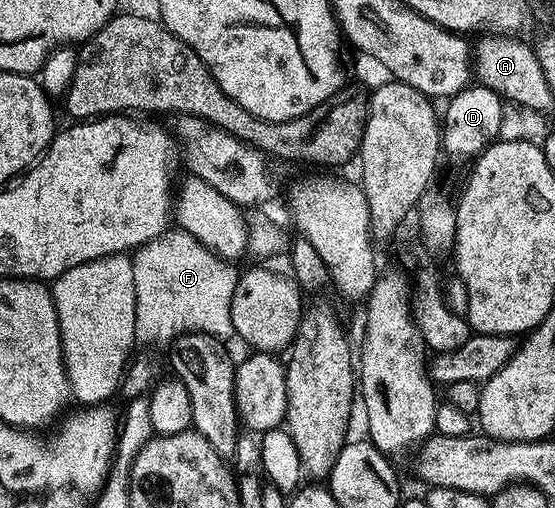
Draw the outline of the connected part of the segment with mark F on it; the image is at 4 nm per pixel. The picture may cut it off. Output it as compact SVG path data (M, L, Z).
M174 229L167 232L164 236L144 244L143 247L137 248L133 254L133 265L135 283L135 333L139 342L150 341L158 343L166 341L166 343L170 343L185 334L205 334L213 335L219 339L227 339L226 337L232 337L235 334L231 321L231 303L239 280L239 272L235 271L233 264L230 264L227 260L220 259L214 252L202 245L201 242L198 242L190 231Z

